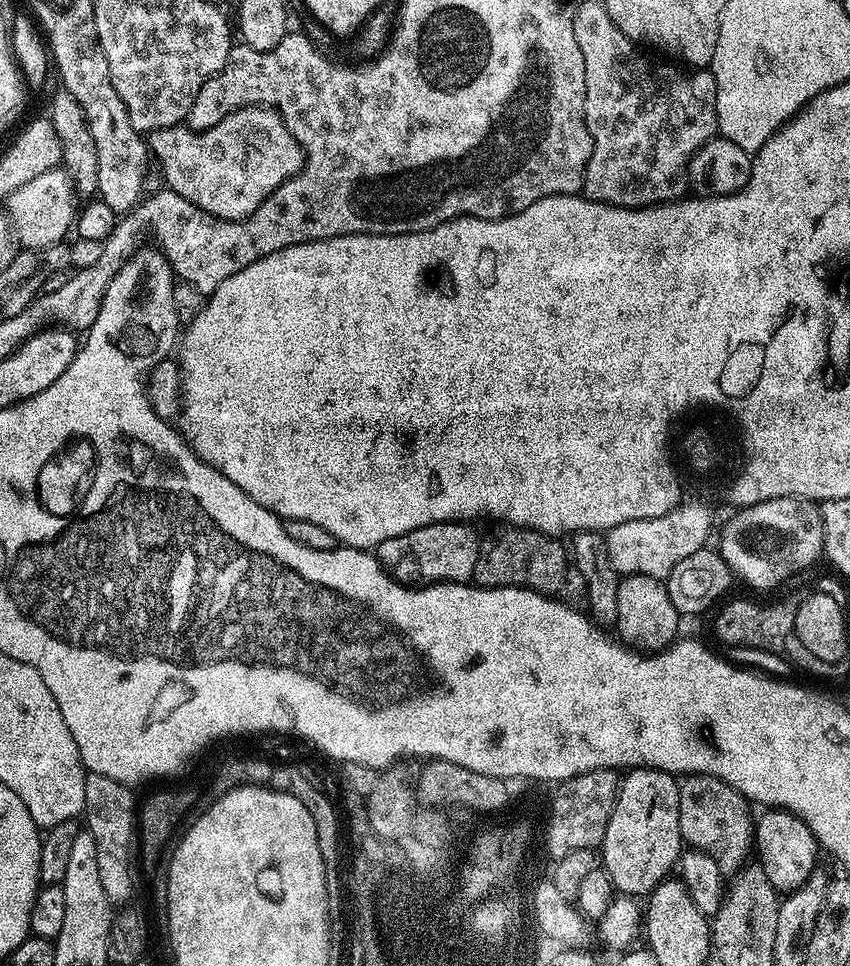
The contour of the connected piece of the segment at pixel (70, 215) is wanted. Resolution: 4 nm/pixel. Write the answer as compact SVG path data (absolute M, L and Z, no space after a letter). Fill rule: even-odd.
M63 167L46 170L46 174L38 174L38 178L26 182L6 197L7 215L12 218L12 226L16 229L16 239L21 249L45 248L51 244L59 244L65 239L67 232L73 231L78 215L78 193L72 183L70 174Z

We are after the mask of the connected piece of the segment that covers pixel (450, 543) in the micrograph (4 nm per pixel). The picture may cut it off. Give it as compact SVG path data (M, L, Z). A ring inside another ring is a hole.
M468 522L422 526L418 530L398 534L398 538L386 538L386 542L374 549L374 555L385 572L402 584L466 584L472 580L474 566L478 566L481 541L472 528L475 527Z

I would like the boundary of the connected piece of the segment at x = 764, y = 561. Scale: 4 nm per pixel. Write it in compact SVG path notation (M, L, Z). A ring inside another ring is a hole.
M774 498L770 502L758 502L741 507L724 524L720 532L720 557L725 560L737 577L740 576L752 588L776 588L795 572L808 568L824 551L824 523L819 507L813 501L798 498Z

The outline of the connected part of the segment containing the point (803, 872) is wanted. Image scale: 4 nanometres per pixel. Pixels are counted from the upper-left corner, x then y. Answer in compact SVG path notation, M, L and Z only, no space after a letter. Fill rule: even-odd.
M764 810L754 824L754 856L763 865L772 887L780 894L792 893L802 886L812 871L818 868L816 855L821 855L822 849L816 843L814 834L802 818L792 812L783 810Z

